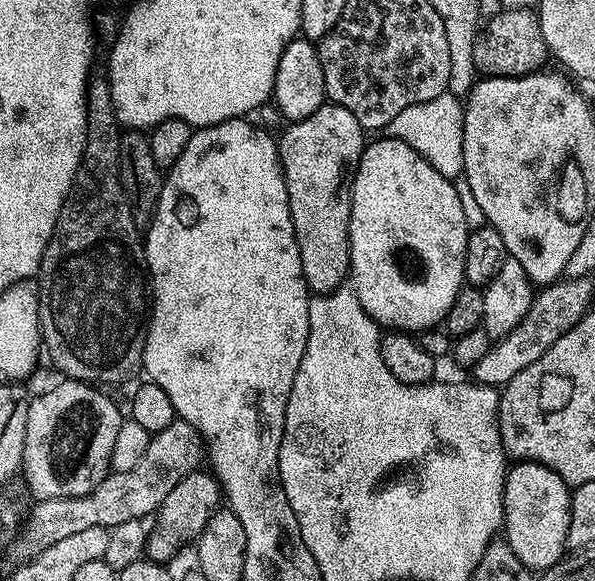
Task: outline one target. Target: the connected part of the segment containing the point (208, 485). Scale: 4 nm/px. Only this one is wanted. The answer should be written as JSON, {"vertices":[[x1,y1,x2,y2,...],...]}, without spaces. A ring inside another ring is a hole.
{"vertices":[[197,472,188,474,178,484,178,488,170,491,170,496,162,500,158,513,155,515,156,527,153,525,148,532,146,554,151,561,161,564,171,563,171,558,179,552,180,546,193,541,204,530,212,514,215,514,222,502,222,491,215,474]]}

